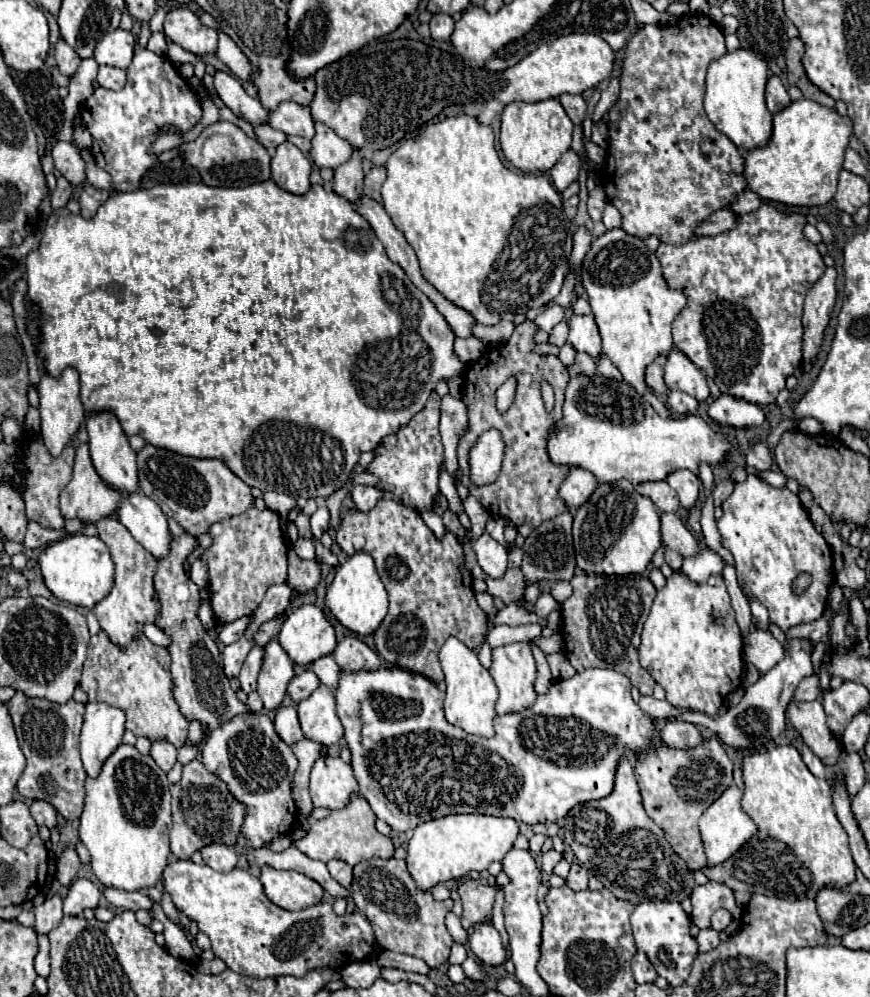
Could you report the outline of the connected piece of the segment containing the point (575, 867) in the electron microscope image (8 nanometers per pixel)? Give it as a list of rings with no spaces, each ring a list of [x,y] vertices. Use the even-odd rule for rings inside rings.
[[[572,864],[568,876],[566,876],[566,884],[572,890],[586,890],[588,888],[588,870],[582,868],[580,864]]]

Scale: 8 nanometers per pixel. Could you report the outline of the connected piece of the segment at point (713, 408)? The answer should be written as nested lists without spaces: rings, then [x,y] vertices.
[[[726,394],[710,404],[708,416],[720,426],[732,428],[756,428],[764,422],[764,410],[760,406]]]

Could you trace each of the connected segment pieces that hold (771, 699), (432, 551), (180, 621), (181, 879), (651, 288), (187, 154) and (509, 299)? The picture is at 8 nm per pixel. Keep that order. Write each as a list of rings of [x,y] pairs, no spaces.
[[[770,624],[768,630],[784,646],[786,658],[782,662],[778,662],[772,670],[768,670],[764,676],[760,676],[758,682],[750,684],[744,690],[742,700],[736,706],[728,708],[722,716],[712,718],[708,714],[700,714],[700,712],[692,712],[692,710],[682,712],[678,708],[672,708],[666,700],[656,700],[654,696],[640,696],[640,700],[638,700],[640,710],[646,716],[656,718],[656,720],[676,716],[676,718],[682,718],[686,722],[700,724],[700,726],[712,730],[728,748],[734,748],[734,750],[760,750],[764,746],[768,746],[774,738],[778,738],[784,732],[786,708],[788,708],[788,702],[792,700],[792,694],[794,694],[798,682],[802,678],[814,674],[814,668],[812,668],[812,662],[810,662],[810,654],[812,654],[812,642],[810,640],[786,640],[784,632],[774,624]]]
[[[380,500],[368,512],[348,510],[336,532],[336,542],[348,556],[358,550],[368,552],[388,590],[390,610],[374,632],[376,650],[386,662],[440,682],[444,674],[438,652],[448,636],[456,636],[472,650],[486,642],[490,620],[476,604],[472,574],[464,566],[464,550],[452,532],[446,530],[442,538],[436,538],[416,510]]]
[[[190,534],[172,536],[170,552],[158,560],[158,568],[154,574],[154,590],[156,590],[160,610],[156,614],[154,624],[170,638],[170,646],[166,650],[172,660],[170,664],[172,694],[182,716],[188,722],[198,720],[202,724],[202,730],[210,734],[212,730],[226,724],[234,716],[248,714],[250,710],[246,708],[246,704],[242,704],[236,698],[234,690],[230,688],[228,678],[224,676],[224,670],[220,664],[220,650],[198,620],[198,606],[200,606],[198,588],[184,572],[184,560],[192,554],[194,544],[196,544],[196,538]]]
[[[174,860],[164,870],[164,888],[172,896],[172,902],[188,918],[198,922],[198,928],[208,934],[212,950],[226,966],[248,978],[270,978],[270,976],[296,976],[302,978],[312,970],[320,968],[342,968],[350,962],[374,960],[378,956],[378,942],[368,918],[360,912],[346,912],[338,916],[328,902],[308,906],[298,912],[282,910],[268,900],[262,882],[244,868],[232,868],[230,872],[216,872],[206,864],[194,864],[192,860]]]
[[[622,228],[608,230],[594,240],[582,262],[582,284],[600,328],[602,352],[622,372],[624,380],[644,394],[646,402],[650,402],[658,416],[672,418],[666,404],[646,392],[644,370],[656,356],[668,354],[674,348],[670,326],[686,306],[684,290],[670,288],[656,254],[650,252],[640,238],[626,234]]]
[[[220,120],[202,130],[194,142],[182,142],[176,146],[180,158],[200,172],[206,186],[250,186],[270,178],[270,154],[268,150],[244,134],[236,124]]]
[[[448,116],[440,122],[428,122],[422,126],[422,130],[418,132],[418,136],[410,138],[410,140],[402,140],[400,146],[396,148],[396,152],[392,152],[392,156],[386,162],[386,182],[382,186],[382,204],[388,212],[388,216],[392,218],[394,226],[406,236],[408,244],[414,248],[418,262],[420,262],[420,270],[422,276],[438,290],[442,292],[450,302],[454,302],[456,306],[468,310],[470,314],[474,314],[474,318],[480,324],[498,324],[502,320],[514,320],[514,316],[528,312],[530,308],[542,308],[546,306],[554,296],[558,296],[564,276],[566,276],[566,262],[572,250],[572,230],[570,230],[570,220],[564,214],[564,206],[562,206],[562,198],[560,192],[554,188],[554,184],[550,182],[548,176],[544,174],[526,174],[526,172],[516,172],[510,170],[502,164],[496,148],[494,148],[494,130],[492,126],[484,126],[480,124],[474,116]]]

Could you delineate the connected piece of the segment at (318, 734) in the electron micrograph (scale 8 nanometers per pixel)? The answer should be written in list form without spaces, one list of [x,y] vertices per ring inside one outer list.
[[[326,686],[316,688],[310,698],[298,704],[298,720],[304,738],[322,746],[332,746],[344,736],[344,728],[336,716],[334,692],[326,690]]]

